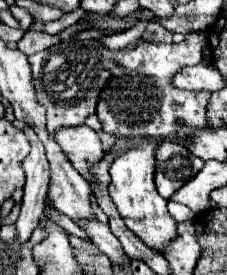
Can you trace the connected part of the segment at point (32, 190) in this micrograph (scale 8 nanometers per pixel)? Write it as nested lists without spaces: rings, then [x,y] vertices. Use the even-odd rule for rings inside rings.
[[[33,128],[25,130],[29,142],[31,142],[31,152],[23,160],[23,170],[27,174],[25,182],[25,196],[23,196],[23,206],[21,214],[17,220],[17,230],[19,230],[19,242],[23,244],[29,240],[31,232],[39,226],[39,218],[45,214],[45,196],[47,196],[47,186],[49,186],[49,162],[45,158],[45,148]]]

